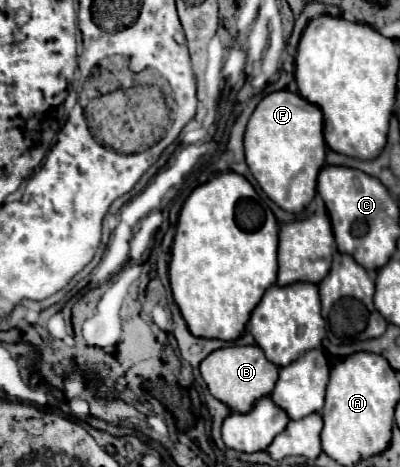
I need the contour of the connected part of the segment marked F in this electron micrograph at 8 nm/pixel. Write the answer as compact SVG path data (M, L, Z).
M291 91L267 95L253 111L245 131L247 165L265 195L287 213L301 213L315 197L317 175L325 167L323 113Z

